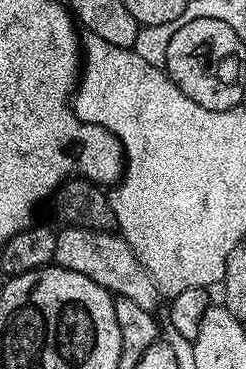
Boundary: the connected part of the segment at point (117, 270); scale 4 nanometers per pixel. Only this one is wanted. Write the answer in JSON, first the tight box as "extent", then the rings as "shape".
{"extent":[54,226,160,312],"shape":[[[77,226],[63,227],[56,238],[54,264],[60,268],[76,270],[76,274],[84,274],[84,278],[92,278],[92,282],[104,286],[115,297],[128,298],[149,312],[154,312],[160,303],[158,288],[148,270],[144,270],[128,242],[114,232],[97,232]]]}

